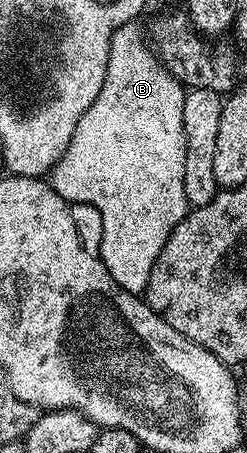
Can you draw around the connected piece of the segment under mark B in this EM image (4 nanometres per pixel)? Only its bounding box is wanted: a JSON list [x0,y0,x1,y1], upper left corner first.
[51,22,191,294]

